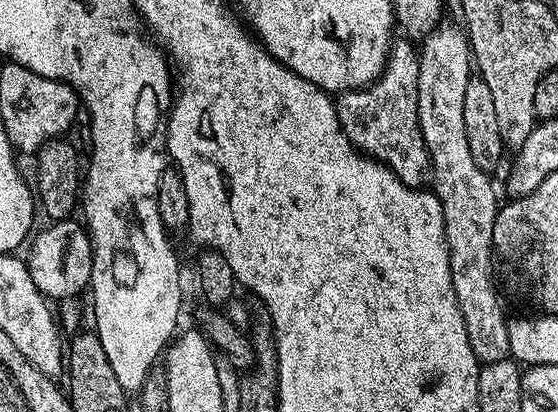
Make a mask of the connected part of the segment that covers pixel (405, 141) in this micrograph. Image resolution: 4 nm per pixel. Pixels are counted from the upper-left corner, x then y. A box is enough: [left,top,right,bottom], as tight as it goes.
[335,39,431,188]

